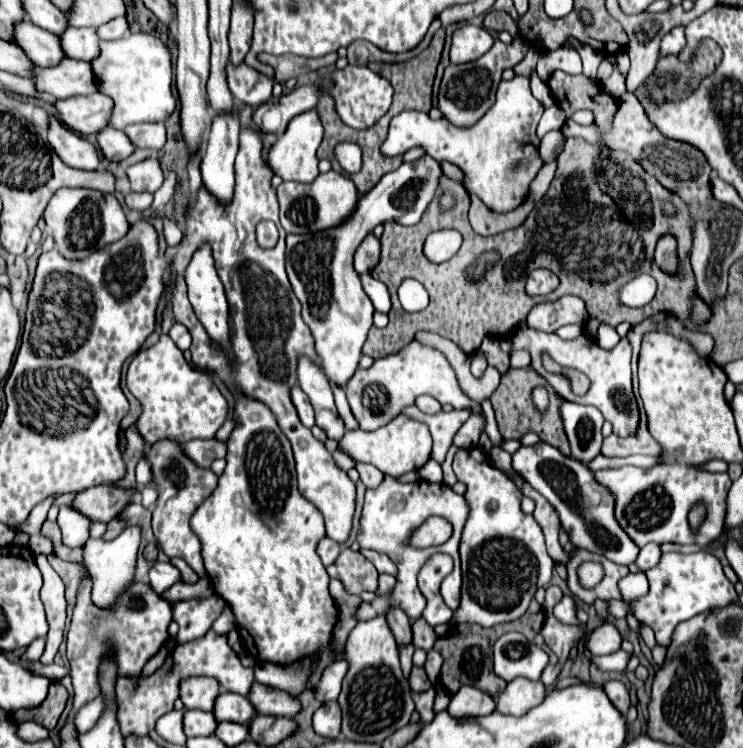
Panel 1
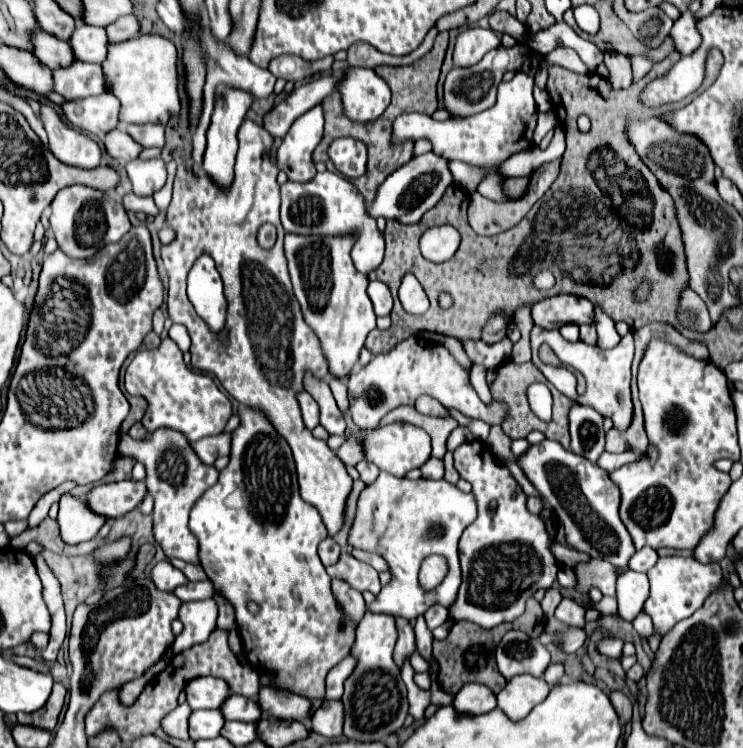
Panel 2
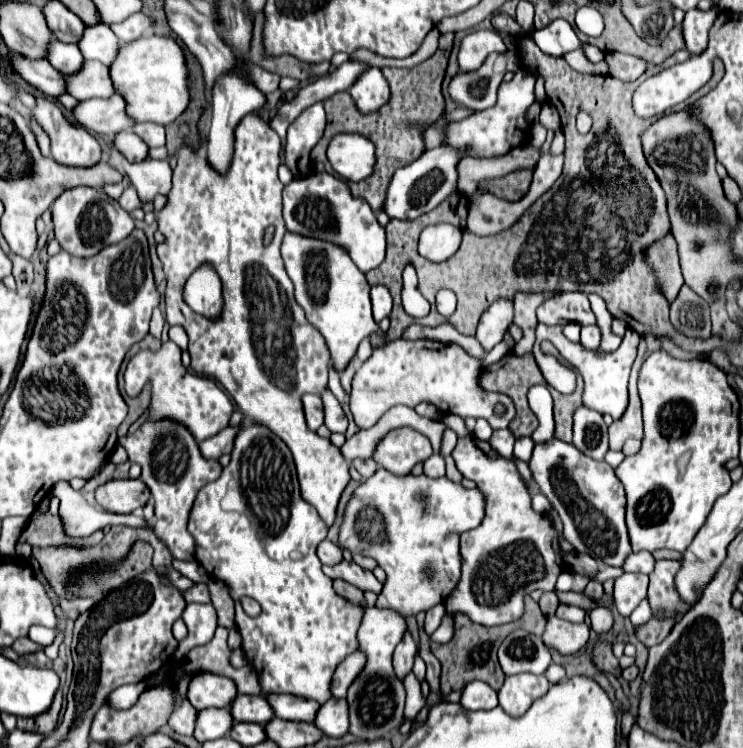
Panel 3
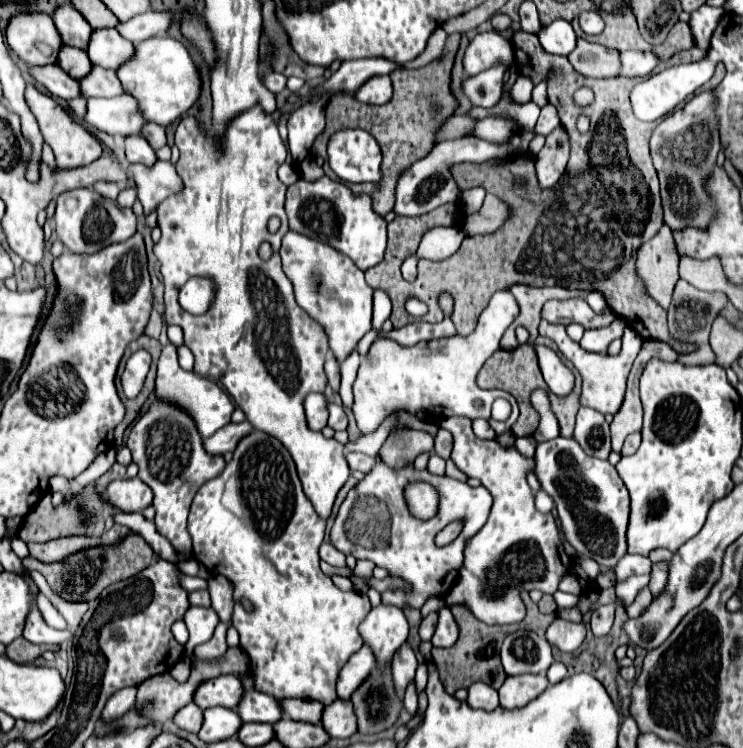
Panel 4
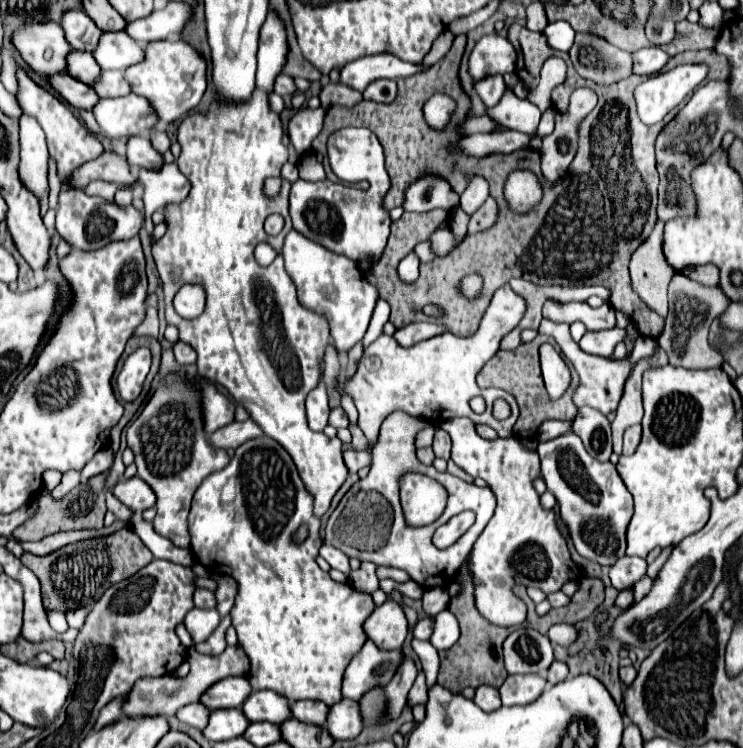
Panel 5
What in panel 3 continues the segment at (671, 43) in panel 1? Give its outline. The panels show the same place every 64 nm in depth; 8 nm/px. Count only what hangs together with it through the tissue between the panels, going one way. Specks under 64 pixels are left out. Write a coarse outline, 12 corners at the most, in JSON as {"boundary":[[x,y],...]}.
{"boundary":[[720,8],[690,10],[682,22],[692,54],[708,46],[708,32]]}

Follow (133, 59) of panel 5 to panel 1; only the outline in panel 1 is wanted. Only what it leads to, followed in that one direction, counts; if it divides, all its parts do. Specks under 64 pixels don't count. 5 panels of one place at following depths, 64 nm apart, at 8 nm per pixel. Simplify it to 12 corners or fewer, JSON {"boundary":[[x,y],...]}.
{"boundary":[[68,28],[60,38],[68,58],[100,56],[96,28]]}

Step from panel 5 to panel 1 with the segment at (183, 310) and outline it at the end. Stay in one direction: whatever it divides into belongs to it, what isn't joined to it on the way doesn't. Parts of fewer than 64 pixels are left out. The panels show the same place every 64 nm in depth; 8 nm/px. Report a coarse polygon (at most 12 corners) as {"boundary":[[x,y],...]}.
{"boundary":[[212,250],[186,268],[188,298],[210,338],[228,340],[228,302]]}

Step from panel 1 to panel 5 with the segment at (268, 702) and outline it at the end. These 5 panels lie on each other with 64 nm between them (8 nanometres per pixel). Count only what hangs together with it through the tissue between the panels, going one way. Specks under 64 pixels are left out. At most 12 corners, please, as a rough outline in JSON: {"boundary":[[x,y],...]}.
{"boundary":[[320,700],[292,704],[292,718],[324,726],[330,706]]}

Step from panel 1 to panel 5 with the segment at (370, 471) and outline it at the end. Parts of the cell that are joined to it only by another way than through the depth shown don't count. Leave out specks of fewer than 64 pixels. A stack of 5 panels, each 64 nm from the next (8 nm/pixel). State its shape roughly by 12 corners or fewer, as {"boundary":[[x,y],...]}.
{"boundary":[[344,450],[344,464],[358,472],[370,462],[370,454]]}

